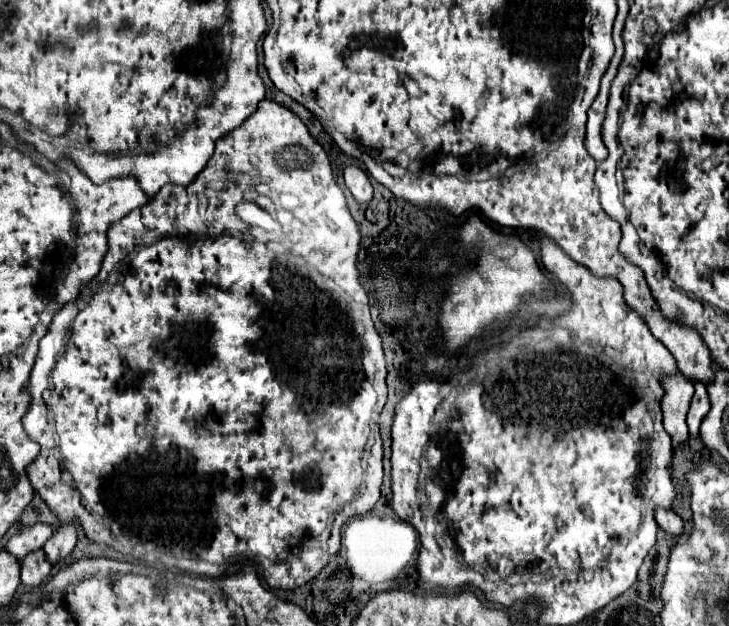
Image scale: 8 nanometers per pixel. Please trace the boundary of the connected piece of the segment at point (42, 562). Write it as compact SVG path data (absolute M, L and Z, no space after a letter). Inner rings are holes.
M43 548L29 552L21 560L21 582L27 586L37 586L41 584L51 572L51 564L43 552Z

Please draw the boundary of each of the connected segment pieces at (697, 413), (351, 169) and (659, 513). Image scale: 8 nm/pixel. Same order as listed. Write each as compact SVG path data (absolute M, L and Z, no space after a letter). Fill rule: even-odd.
M695 382L695 394L693 394L693 400L691 400L691 406L687 412L687 424L689 424L691 436L699 436L699 426L707 412L709 412L709 398L707 398L705 384Z
M347 164L343 170L345 186L353 194L357 202L369 202L373 198L373 186L369 182L369 176L355 164Z
M655 508L655 520L663 530L667 530L671 534L679 534L683 530L683 520L679 518L679 514L675 510Z

